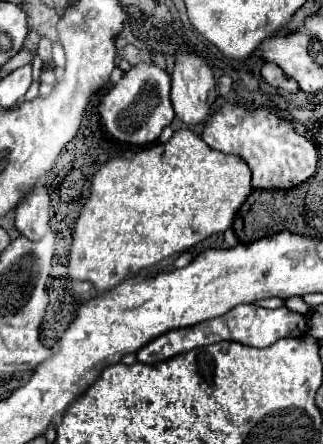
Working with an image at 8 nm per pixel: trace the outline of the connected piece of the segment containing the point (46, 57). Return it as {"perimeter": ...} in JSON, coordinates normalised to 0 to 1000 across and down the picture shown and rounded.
{"perimeter":[[[127,86],[121,108],[115,108],[115,126],[133,135],[133,144],[139,144],[139,149],[164,153],[164,131],[158,131],[158,90]]]}

